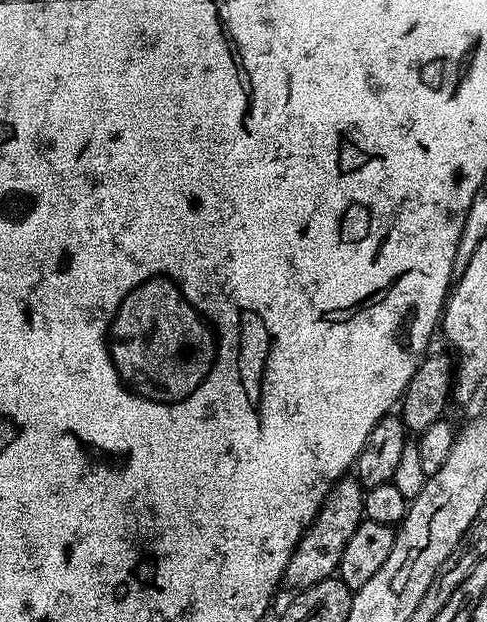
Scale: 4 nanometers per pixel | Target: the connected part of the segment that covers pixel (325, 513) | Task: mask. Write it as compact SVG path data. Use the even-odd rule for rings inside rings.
M354 476L341 478L333 486L330 494L322 501L322 507L319 508L314 523L306 529L302 539L298 541L294 555L288 560L284 579L287 587L289 585L298 585L298 588L314 586L337 571L344 548L348 544L348 540L352 540L352 532L356 532L358 525L364 521L363 493L364 487Z

